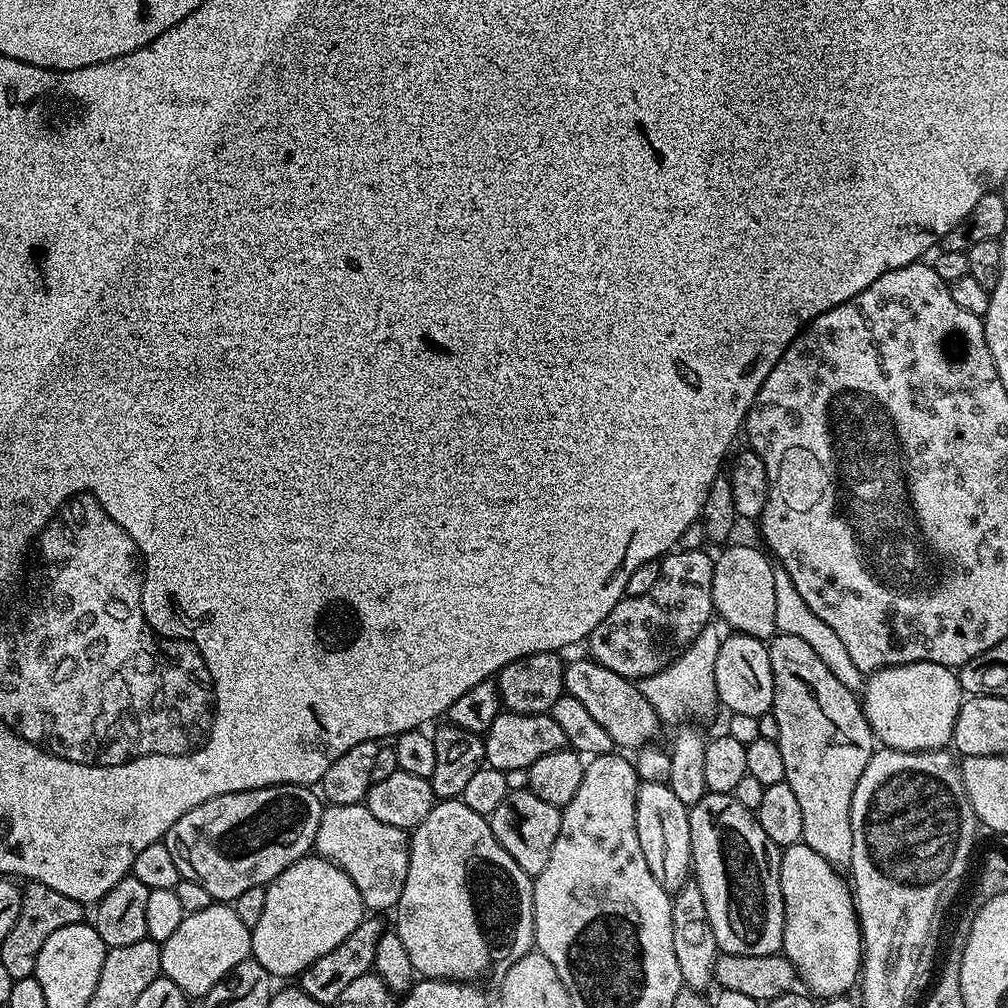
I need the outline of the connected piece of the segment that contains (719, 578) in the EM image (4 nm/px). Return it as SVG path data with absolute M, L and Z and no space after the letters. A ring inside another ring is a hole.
M729 543L725 552L715 557L712 606L715 615L721 616L719 619L728 623L733 633L767 642L778 632L774 622L774 564L763 551L736 543Z

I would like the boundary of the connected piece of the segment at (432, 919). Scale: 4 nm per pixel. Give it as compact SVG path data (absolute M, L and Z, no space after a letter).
M463 799L440 800L432 807L430 814L426 814L426 818L422 818L420 825L411 829L410 866L406 870L406 886L402 886L402 898L398 898L394 909L394 915L396 915L394 931L398 934L398 938L402 938L402 946L406 946L406 954L410 954L413 973L429 980L459 978L464 982L481 982L480 980L492 979L495 981L504 976L506 970L510 970L510 966L514 966L514 962L518 962L518 958L522 958L534 948L536 935L534 934L534 910L532 909L533 883L533 877L527 876L522 870L522 866L518 866L518 862L514 862L514 858L510 858L510 854L506 854L506 850L502 850L498 838L494 838L491 823L485 817L470 810L470 806L466 806Z

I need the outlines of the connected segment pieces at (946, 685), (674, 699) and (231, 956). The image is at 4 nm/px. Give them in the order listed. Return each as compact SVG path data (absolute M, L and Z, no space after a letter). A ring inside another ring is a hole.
M934 662L899 664L871 673L862 693L864 717L872 727L873 737L883 747L903 752L947 749L952 743L954 722L961 703L959 675Z
M709 622L691 644L683 649L680 657L664 665L664 669L639 681L638 687L646 701L657 712L659 719L666 725L680 726L685 722L704 720L718 709L716 687L714 686L714 662L722 639L721 625ZM676 660L676 661L675 661ZM696 719L696 720L692 720Z
M213 902L206 910L189 912L182 926L160 945L160 970L175 982L189 998L203 998L215 984L222 982L238 962L252 956L252 929L238 918L228 902Z

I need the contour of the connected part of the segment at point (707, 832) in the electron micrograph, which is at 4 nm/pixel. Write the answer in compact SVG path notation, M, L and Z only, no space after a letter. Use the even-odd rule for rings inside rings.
M708 792L697 804L691 805L692 866L694 882L706 898L706 914L714 930L717 949L721 953L747 956L774 956L784 947L784 899L780 885L782 849L770 838L756 820L755 811L738 802L726 792Z

